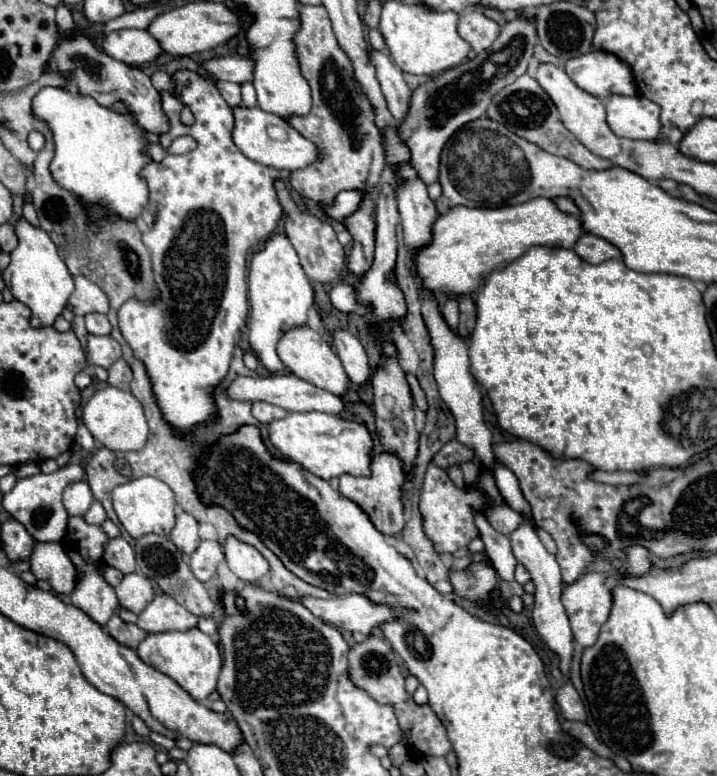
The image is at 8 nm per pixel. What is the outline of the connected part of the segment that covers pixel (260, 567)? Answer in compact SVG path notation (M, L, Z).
M227 538L225 542L225 558L227 558L227 566L229 570L245 580L245 582L259 582L267 572L269 572L269 564L267 560L249 544L239 542L237 538Z

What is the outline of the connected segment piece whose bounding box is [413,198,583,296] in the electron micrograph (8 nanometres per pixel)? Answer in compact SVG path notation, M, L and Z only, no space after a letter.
M533 198L525 204L503 208L455 206L437 216L431 230L431 242L413 254L413 262L425 290L463 296L473 294L491 272L503 270L503 266L521 258L529 248L571 248L581 234L579 218L559 212L549 198Z

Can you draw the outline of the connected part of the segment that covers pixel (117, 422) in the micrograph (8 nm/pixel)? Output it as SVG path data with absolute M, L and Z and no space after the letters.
M105 386L89 398L89 402L83 408L83 424L89 428L93 438L107 450L141 450L147 442L147 420L143 414L143 406L131 392L125 392L115 386Z

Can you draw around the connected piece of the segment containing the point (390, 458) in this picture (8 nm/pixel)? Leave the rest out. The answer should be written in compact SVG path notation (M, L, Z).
M383 452L377 454L371 462L371 470L373 474L369 478L363 476L349 476L343 474L339 478L339 492L353 500L355 504L359 504L371 518L371 522L375 524L375 528L383 534L399 534L405 526L405 506L403 506L403 484L407 480L407 472L405 472L405 464L399 456Z

